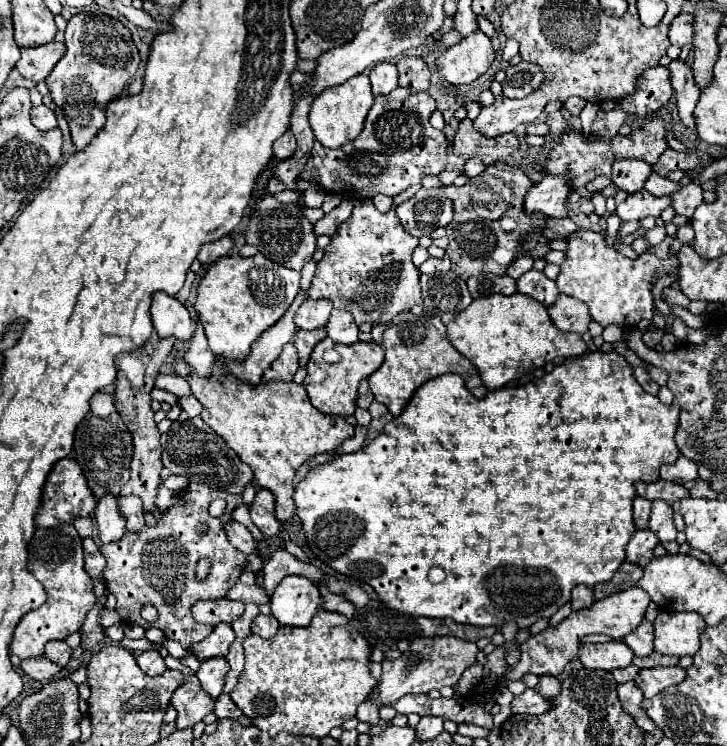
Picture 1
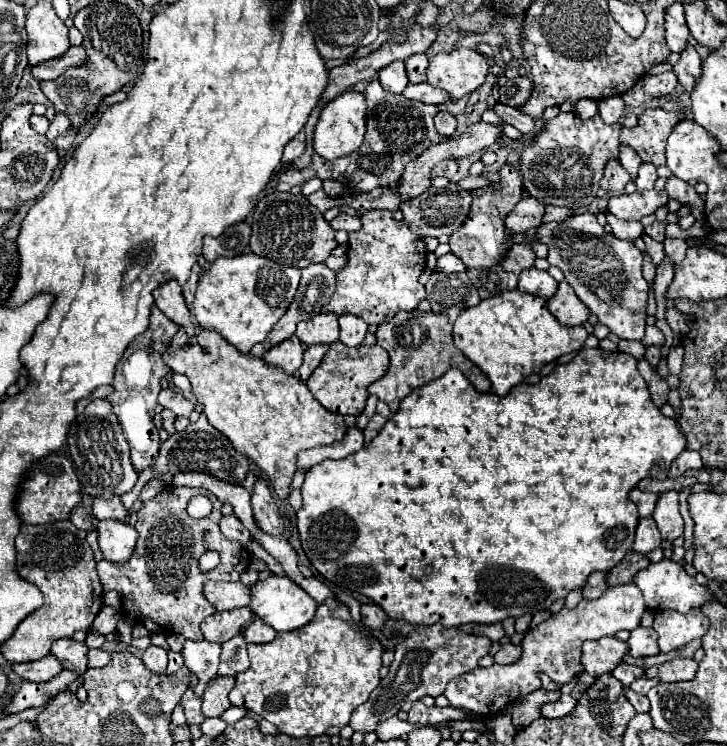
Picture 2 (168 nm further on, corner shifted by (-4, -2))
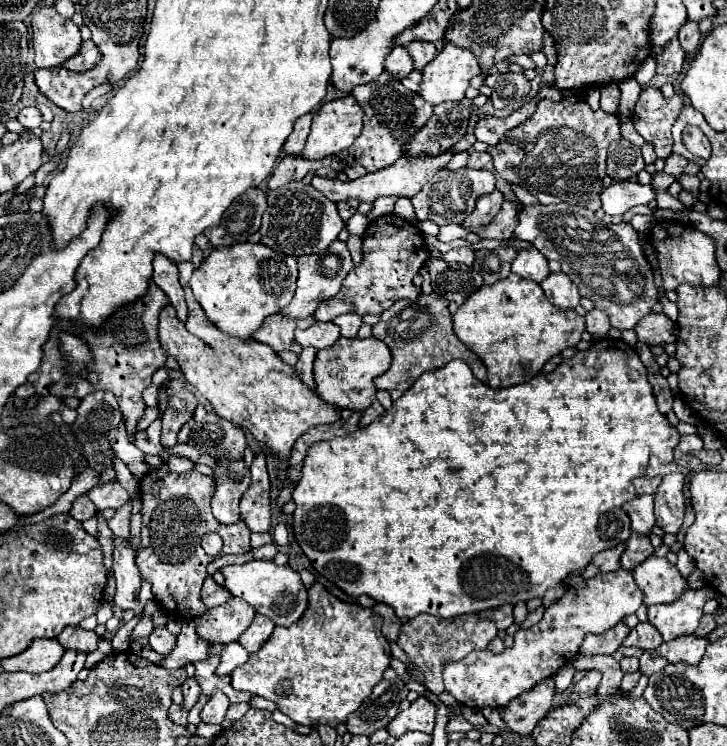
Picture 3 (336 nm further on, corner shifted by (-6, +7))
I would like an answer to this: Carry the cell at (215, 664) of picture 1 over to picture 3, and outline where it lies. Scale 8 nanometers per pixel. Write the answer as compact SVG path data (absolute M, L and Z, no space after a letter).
M216 691L216 693L208 699L208 703L204 705L204 709L202 709L200 717L202 717L204 721L208 721L208 723L222 723L228 707L230 707L228 697L226 697L224 693Z

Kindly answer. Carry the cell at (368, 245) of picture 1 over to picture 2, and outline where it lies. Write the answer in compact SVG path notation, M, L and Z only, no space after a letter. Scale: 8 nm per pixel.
M370 210L362 214L362 230L350 232L348 242L348 264L342 272L338 272L338 288L332 300L326 304L326 312L334 312L336 316L354 314L368 324L382 324L396 316L400 310L414 310L418 302L424 298L424 286L418 284L418 276L426 268L426 246L420 236L414 236L404 222L396 222L392 212L386 210Z

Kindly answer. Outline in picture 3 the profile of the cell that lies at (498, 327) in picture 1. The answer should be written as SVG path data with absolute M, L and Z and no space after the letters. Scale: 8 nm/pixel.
M510 273L490 287L482 287L454 313L454 333L484 361L490 387L526 383L538 375L550 357L580 341L582 331L586 329L584 323L584 317L574 309L560 311L552 307L538 283L516 273Z

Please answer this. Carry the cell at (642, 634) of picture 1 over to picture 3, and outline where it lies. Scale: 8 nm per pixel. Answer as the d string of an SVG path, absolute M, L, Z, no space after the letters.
M638 623L630 635L624 639L626 647L640 647L644 651L652 651L662 643L662 635L652 627L652 623Z

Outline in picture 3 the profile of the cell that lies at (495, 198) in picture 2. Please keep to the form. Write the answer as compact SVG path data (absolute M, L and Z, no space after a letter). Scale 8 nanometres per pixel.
M494 189L494 191L488 193L488 195L482 195L482 197L476 201L474 211L464 219L462 227L464 227L466 231L472 231L472 227L490 225L492 219L498 215L502 203L504 203L504 195L502 195L498 189Z

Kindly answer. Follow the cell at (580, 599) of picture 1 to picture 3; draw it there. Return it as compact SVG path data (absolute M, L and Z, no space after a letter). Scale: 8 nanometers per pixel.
M624 545L600 551L600 553L596 553L592 557L592 565L596 565L600 573L612 573L612 571L620 569L620 555L622 555L622 551L624 551Z

